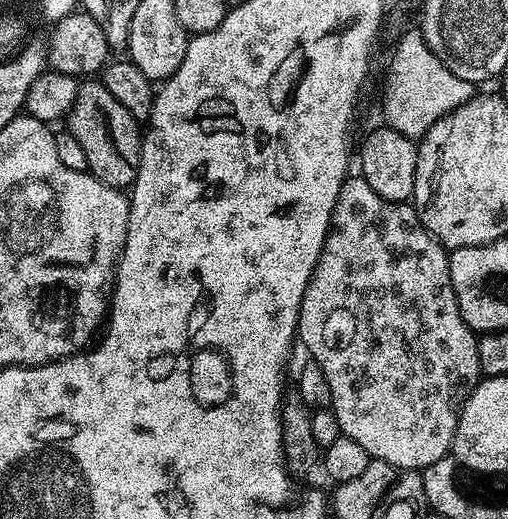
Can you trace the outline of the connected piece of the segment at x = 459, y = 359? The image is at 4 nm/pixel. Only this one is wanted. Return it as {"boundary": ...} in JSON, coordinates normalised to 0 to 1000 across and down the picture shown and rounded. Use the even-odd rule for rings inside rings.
{"boundary":[[[711,341],[683,343],[661,387],[661,403],[650,412],[650,447],[638,464],[638,480],[630,487],[630,503],[606,541],[606,557],[598,557],[598,572],[591,588],[585,651],[602,667],[608,690],[630,711],[638,711],[638,726],[646,726],[646,750],[654,750],[654,773],[648,790],[657,794],[661,811],[669,811],[675,840],[717,865],[730,884],[746,884],[772,896],[785,909],[815,908],[829,911],[843,896],[880,882],[894,857],[894,836],[902,817],[902,798],[951,728],[941,678],[943,647],[913,618],[906,603],[906,588],[898,580],[898,565],[890,557],[886,532],[886,493],[880,478],[860,461],[850,459],[843,441],[827,426],[823,408],[805,389],[758,391],[728,362],[724,349]]]}

